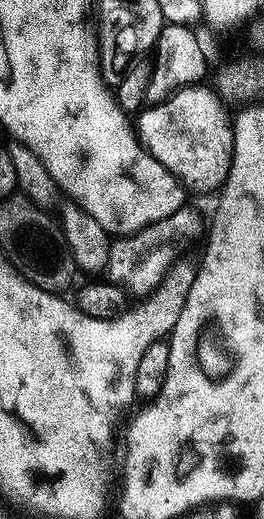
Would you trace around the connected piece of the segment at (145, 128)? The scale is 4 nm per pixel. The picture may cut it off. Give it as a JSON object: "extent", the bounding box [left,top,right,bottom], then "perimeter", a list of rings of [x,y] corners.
{"extent":[137,86,235,192],"perimeter":[[[203,86],[182,87],[164,103],[144,106],[137,115],[139,142],[171,171],[188,192],[218,192],[222,188],[231,168],[235,144],[233,119],[230,114],[227,116],[228,108],[218,91]]]}

